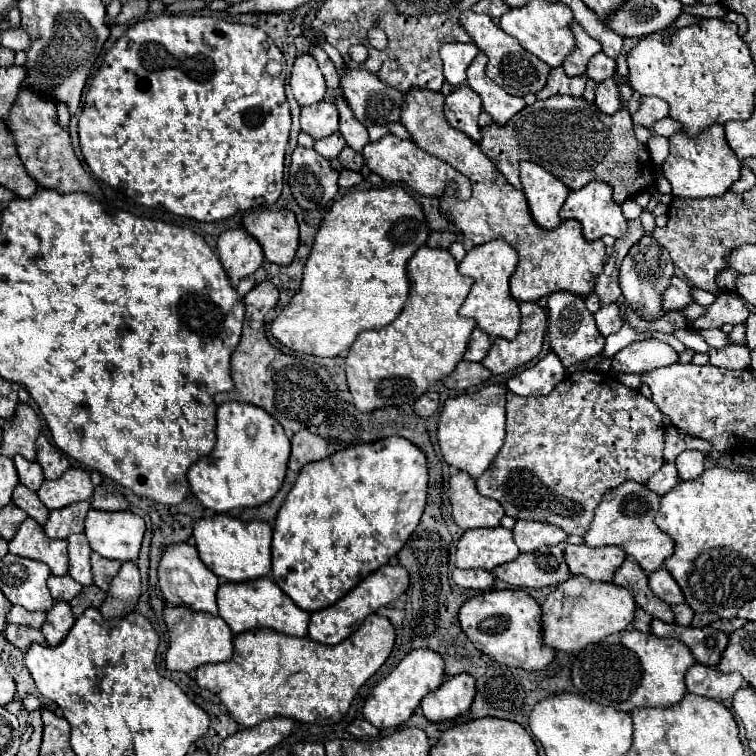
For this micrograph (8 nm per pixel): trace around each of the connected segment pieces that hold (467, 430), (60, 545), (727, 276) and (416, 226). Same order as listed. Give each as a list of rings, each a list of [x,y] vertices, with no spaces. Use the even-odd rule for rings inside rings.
[[[487,385],[475,393],[463,393],[459,397],[451,397],[445,401],[439,423],[437,423],[437,439],[441,447],[443,459],[469,473],[473,479],[479,479],[483,471],[491,465],[495,455],[499,453],[505,439],[505,395],[507,389],[503,385]]]
[[[27,517],[15,537],[9,541],[9,553],[21,555],[27,559],[37,559],[49,565],[53,575],[65,575],[69,567],[67,559],[67,541],[65,539],[49,539],[43,527]]]
[[[723,269],[717,275],[717,287],[721,291],[733,291],[735,289],[735,281],[737,281],[737,275],[739,273],[733,273],[733,269]]]
[[[403,187],[343,195],[323,219],[303,269],[301,289],[273,319],[271,335],[283,347],[315,357],[345,353],[361,331],[379,329],[401,313],[409,297],[407,261],[427,237],[421,205]]]

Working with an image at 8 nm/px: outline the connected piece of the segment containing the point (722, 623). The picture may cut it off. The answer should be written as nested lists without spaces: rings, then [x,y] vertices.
[[[719,619],[719,621],[715,621],[715,623],[713,623],[713,627],[715,627],[715,629],[719,629],[719,631],[725,631],[725,633],[729,635],[729,633],[733,633],[735,629],[743,627],[745,623],[747,623],[745,619]]]

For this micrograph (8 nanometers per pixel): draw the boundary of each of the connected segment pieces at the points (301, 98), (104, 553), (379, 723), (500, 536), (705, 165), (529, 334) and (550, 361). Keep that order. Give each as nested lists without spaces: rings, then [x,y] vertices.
[[[299,55],[291,69],[291,81],[295,101],[305,107],[323,101],[325,95],[325,79],[317,65],[317,61],[311,55]]]
[[[89,509],[85,517],[85,537],[95,553],[99,553],[105,559],[117,559],[117,561],[137,561],[141,541],[145,533],[145,521],[131,513],[131,511],[99,511],[99,509]]]
[[[415,649],[407,653],[401,663],[373,689],[373,693],[365,699],[363,705],[363,717],[375,725],[377,729],[395,729],[403,725],[415,711],[415,707],[421,703],[421,699],[437,689],[445,679],[443,673],[443,659],[439,653],[429,649]]]
[[[503,527],[465,531],[457,543],[459,569],[493,571],[497,565],[509,563],[519,555],[511,531]]]
[[[713,125],[701,131],[697,137],[689,137],[683,131],[679,131],[673,137],[669,137],[669,141],[671,149],[661,169],[665,179],[671,183],[675,197],[699,199],[699,197],[723,195],[739,179],[741,161],[729,149],[721,125]]]
[[[519,303],[521,329],[513,341],[493,339],[489,353],[481,361],[493,375],[531,363],[539,353],[547,329],[547,313],[537,303]]]
[[[549,353],[541,361],[537,361],[533,367],[527,367],[521,373],[513,375],[505,383],[505,387],[511,393],[517,393],[521,397],[549,395],[555,389],[555,385],[565,379],[565,375],[567,371],[561,365],[559,357],[555,353]]]

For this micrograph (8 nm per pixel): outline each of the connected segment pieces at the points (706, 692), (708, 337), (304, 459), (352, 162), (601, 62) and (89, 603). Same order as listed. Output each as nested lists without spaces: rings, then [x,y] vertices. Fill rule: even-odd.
[[[695,663],[685,673],[685,685],[689,693],[725,701],[731,699],[733,693],[743,685],[743,677],[739,673],[721,673],[715,667]]]
[[[697,329],[697,333],[705,339],[705,343],[709,347],[727,347],[729,341],[727,341],[727,333],[723,333],[721,329]]]
[[[301,429],[299,433],[295,433],[291,437],[291,459],[289,459],[289,469],[299,473],[299,469],[311,461],[321,461],[325,459],[325,455],[329,455],[327,451],[327,441],[319,435],[309,433],[307,429]]]
[[[345,147],[337,159],[345,169],[351,169],[351,171],[361,171],[361,167],[363,167],[363,155],[353,153],[353,149],[349,149],[349,147]]]
[[[601,51],[601,53],[597,53],[595,57],[591,57],[585,75],[587,75],[589,79],[601,83],[601,81],[613,77],[613,73],[615,73],[615,61],[609,59],[609,57]]]
[[[91,585],[91,587],[83,587],[83,591],[69,603],[71,605],[71,611],[73,611],[73,615],[75,617],[79,617],[85,609],[89,609],[89,607],[99,607],[103,601],[105,601],[105,597],[107,597],[107,593],[105,591],[101,591],[101,589],[97,589],[95,585]]]

